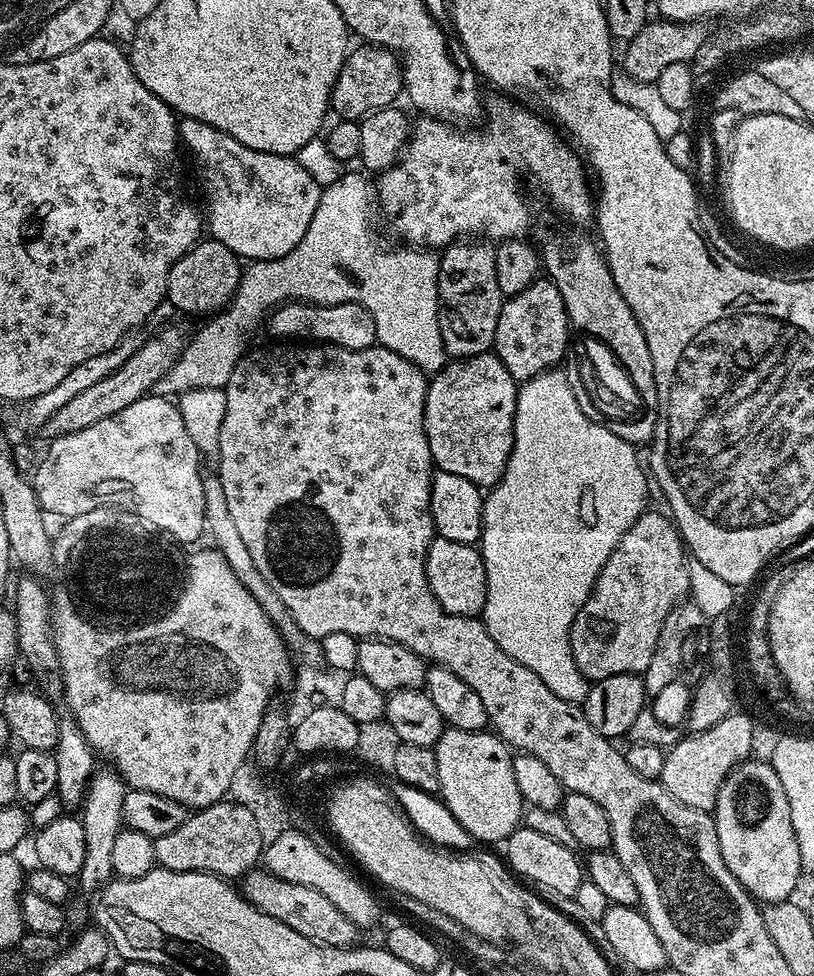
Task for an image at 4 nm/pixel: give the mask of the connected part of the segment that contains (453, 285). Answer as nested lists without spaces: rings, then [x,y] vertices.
[[[480,238],[457,239],[439,253],[440,329],[444,351],[449,357],[477,356],[496,343],[498,318],[506,298],[498,290],[495,257],[495,247]]]

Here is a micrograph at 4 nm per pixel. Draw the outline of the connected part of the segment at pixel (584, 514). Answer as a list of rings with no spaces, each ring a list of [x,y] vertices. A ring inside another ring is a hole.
[[[549,370],[538,374],[532,380],[523,381],[519,385],[516,393],[512,453],[502,478],[498,483],[492,485],[484,497],[484,521],[478,547],[486,566],[486,602],[482,613],[486,630],[490,634],[490,638],[494,638],[494,642],[498,646],[502,646],[502,650],[506,650],[506,654],[510,654],[510,658],[522,662],[522,666],[526,666],[526,670],[534,670],[534,674],[538,674],[538,678],[542,678],[542,682],[546,682],[546,686],[550,686],[550,690],[554,690],[554,694],[558,694],[558,698],[571,704],[583,705],[590,687],[590,681],[578,670],[570,650],[568,635],[572,629],[572,623],[578,610],[582,610],[586,598],[592,593],[592,587],[596,585],[596,579],[602,566],[606,566],[606,558],[610,558],[610,554],[614,554],[618,542],[622,542],[622,534],[626,534],[626,530],[630,530],[630,526],[634,526],[634,522],[644,513],[646,505],[649,503],[648,487],[644,477],[646,468],[642,460],[642,465],[640,465],[640,460],[632,448],[635,447],[629,441],[618,438],[618,434],[606,430],[606,426],[592,420],[580,409],[578,398],[574,398],[574,390],[568,385],[568,377],[563,371],[560,373],[560,370]]]

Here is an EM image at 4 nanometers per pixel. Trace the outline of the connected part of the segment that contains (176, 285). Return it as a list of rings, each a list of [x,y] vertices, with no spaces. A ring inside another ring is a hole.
[[[211,238],[201,239],[182,259],[174,262],[166,299],[175,306],[177,313],[189,312],[192,316],[207,317],[228,307],[232,295],[238,290],[241,271],[240,257],[222,246],[222,242]]]

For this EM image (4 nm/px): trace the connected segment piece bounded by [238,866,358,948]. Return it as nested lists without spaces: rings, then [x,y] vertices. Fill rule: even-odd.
[[[257,866],[241,876],[238,881],[240,892],[262,914],[290,926],[290,930],[298,930],[302,938],[310,938],[315,944],[325,944],[331,948],[350,948],[357,943],[358,929],[356,924],[326,898],[318,890],[310,886],[302,886],[296,882],[286,882],[278,878],[267,867]]]

